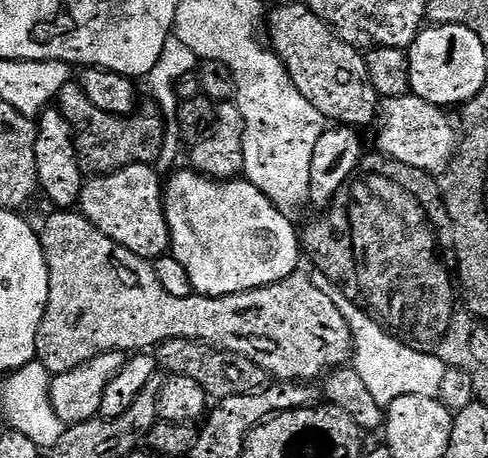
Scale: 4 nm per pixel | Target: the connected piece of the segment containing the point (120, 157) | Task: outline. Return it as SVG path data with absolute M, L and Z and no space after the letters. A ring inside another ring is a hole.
M78 83L63 87L57 98L57 107L69 119L71 132L75 135L75 150L79 164L88 174L112 173L130 165L151 165L160 160L162 151L164 120L158 112L136 112L130 117L118 117L93 107L81 91Z

